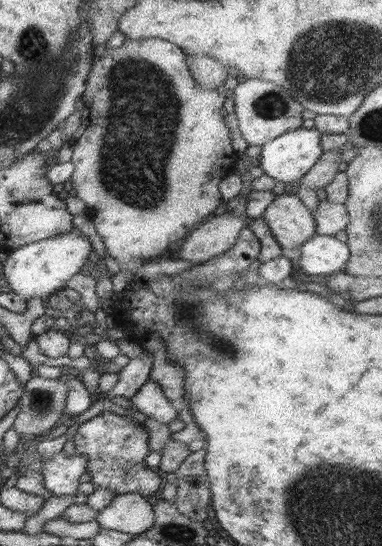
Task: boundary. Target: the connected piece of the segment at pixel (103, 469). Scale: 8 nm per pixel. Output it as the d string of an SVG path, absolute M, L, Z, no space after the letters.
M105 409L80 424L71 440L74 442L75 453L86 455L85 471L90 475L89 482L94 488L108 489L114 494L137 493L152 500L164 482L164 475L145 465L144 457L150 452L146 430L128 417Z

